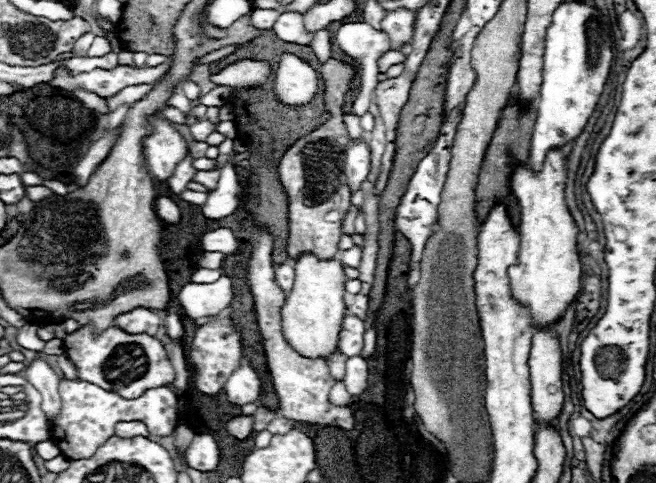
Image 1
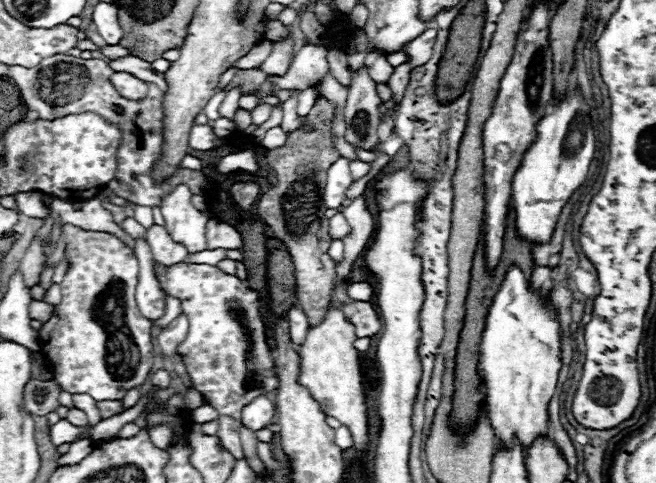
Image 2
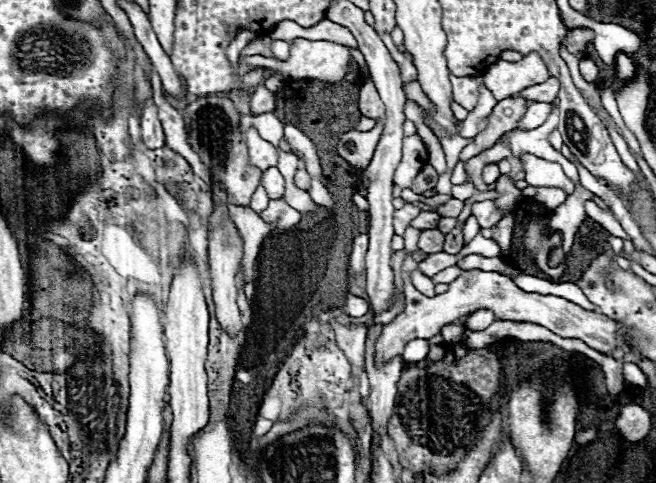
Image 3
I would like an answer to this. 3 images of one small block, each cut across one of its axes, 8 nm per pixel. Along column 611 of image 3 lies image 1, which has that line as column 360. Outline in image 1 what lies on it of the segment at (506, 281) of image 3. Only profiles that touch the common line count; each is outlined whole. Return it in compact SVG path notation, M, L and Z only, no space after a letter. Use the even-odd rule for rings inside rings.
M344 316L342 328L338 332L338 350L344 356L358 356L364 348L364 332L366 324L358 316Z

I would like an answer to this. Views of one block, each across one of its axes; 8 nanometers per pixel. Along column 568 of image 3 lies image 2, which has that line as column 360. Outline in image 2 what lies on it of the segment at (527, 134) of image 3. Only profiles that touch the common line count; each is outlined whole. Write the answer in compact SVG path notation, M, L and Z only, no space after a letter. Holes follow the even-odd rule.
M360 160L350 162L350 174L352 174L352 182L356 182L356 180L358 180L358 178L362 178L362 176L366 176L368 172L370 172L370 164L360 162Z

